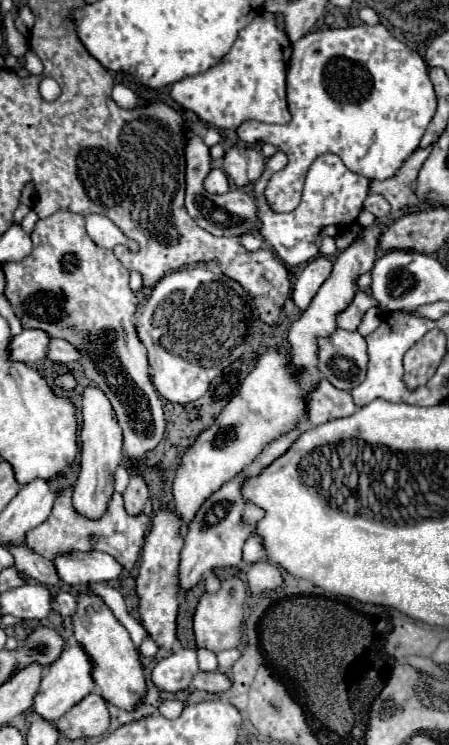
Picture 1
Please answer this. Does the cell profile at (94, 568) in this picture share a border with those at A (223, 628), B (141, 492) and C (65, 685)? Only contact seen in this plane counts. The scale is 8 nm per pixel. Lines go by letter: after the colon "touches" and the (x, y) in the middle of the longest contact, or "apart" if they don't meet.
A: apart
B: apart
C: apart

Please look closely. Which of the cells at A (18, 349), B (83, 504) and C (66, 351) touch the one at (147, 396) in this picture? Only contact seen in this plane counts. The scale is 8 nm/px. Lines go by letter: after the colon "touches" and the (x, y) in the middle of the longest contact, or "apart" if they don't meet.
A: touches (40, 330)
B: touches (114, 414)
C: touches (69, 343)

